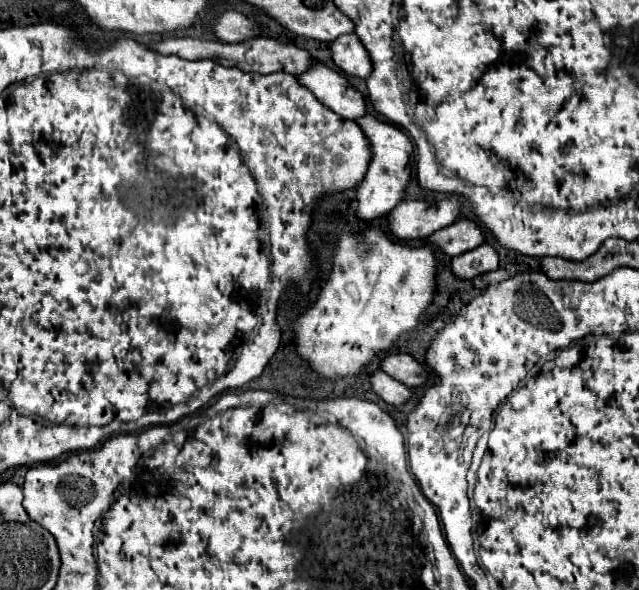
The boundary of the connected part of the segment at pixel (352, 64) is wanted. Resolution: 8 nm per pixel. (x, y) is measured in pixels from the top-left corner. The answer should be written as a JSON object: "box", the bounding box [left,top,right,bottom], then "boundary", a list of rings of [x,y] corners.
{"box":[331,34,371,78],"boundary":[[[355,34],[339,36],[331,44],[331,58],[335,66],[339,66],[347,76],[367,78],[371,74],[371,60]]]}

